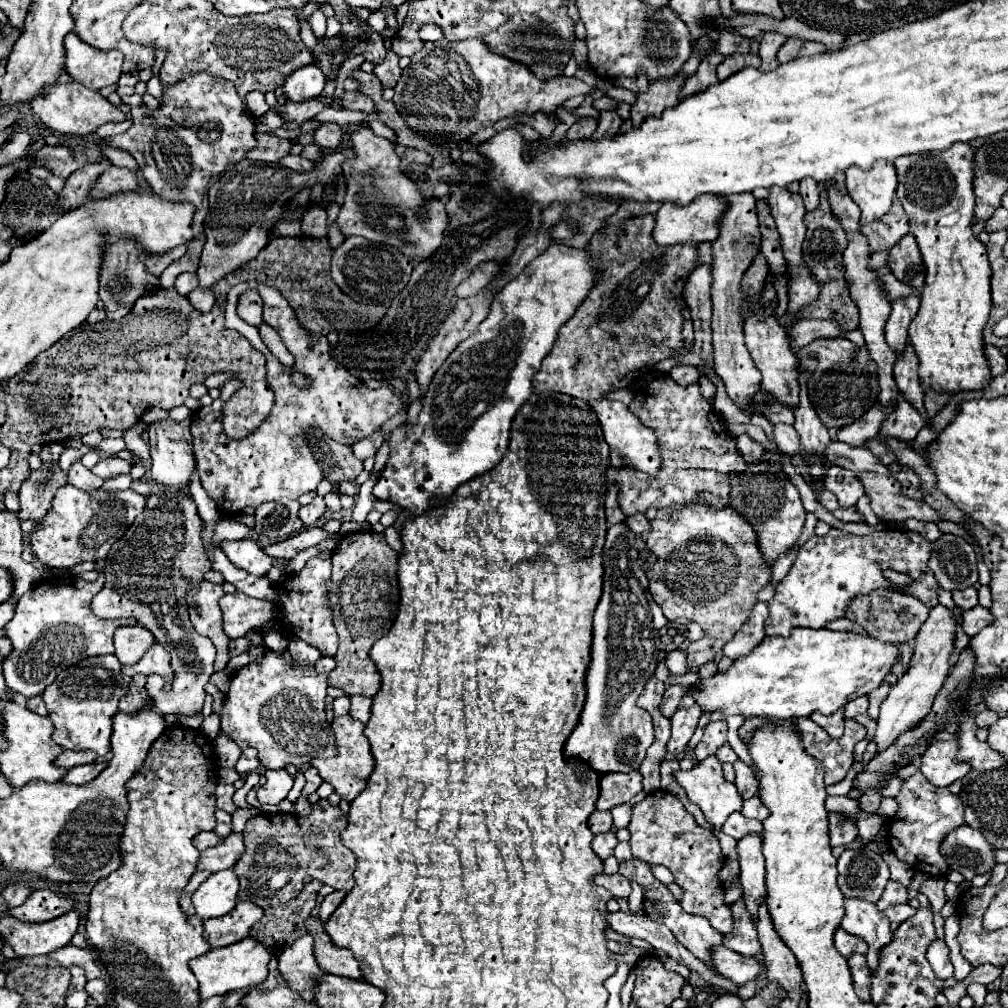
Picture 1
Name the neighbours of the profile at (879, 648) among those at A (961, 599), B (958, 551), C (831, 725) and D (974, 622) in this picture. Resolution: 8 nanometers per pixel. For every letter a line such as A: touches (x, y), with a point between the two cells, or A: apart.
A: apart
B: apart
C: touches (825, 713)
D: apart

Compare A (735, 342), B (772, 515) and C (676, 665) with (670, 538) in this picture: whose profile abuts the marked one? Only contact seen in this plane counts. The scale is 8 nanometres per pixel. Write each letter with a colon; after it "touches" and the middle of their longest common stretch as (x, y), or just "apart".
A: apart
B: touches (755, 533)
C: touches (686, 659)

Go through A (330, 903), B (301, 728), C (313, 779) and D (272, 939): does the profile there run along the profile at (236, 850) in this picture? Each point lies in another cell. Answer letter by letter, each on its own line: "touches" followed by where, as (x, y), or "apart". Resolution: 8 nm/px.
A: apart
B: apart
C: apart
D: apart

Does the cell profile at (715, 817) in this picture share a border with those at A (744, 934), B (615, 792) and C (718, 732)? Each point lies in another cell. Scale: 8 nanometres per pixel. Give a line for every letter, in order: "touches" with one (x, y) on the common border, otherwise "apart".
A: apart
B: apart
C: touches (707, 757)

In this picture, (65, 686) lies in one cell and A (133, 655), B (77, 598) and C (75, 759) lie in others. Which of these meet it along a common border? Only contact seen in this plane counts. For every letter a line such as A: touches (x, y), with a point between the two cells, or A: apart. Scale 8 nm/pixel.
A: touches (118, 659)
B: touches (73, 665)
C: touches (82, 750)

